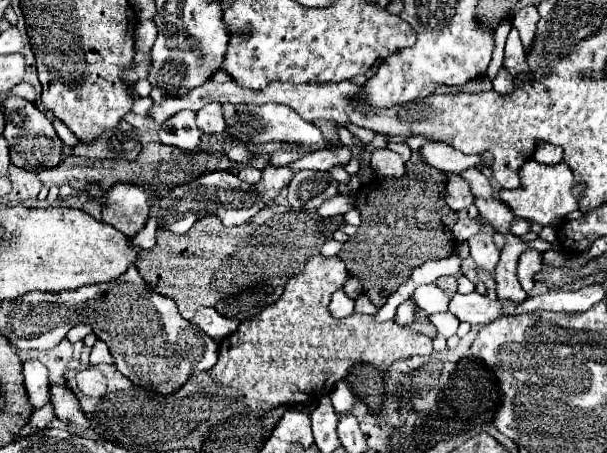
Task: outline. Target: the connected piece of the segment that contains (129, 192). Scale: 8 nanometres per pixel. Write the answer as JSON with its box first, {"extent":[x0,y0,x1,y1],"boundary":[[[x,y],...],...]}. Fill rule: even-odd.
{"extent":[103,183,153,237],"boundary":[[[115,183],[107,191],[107,203],[103,207],[103,221],[125,233],[127,237],[133,237],[139,229],[143,229],[149,209],[153,205],[153,199],[149,201],[149,195],[143,187],[131,185],[131,183]]]}

